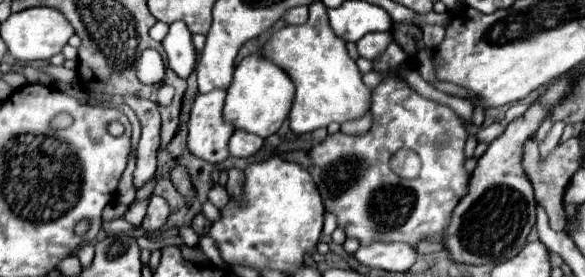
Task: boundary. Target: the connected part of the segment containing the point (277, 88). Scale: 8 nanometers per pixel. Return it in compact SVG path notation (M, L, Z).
M262 53L244 57L234 71L234 79L228 87L228 97L224 105L226 121L234 123L236 129L246 129L260 137L276 133L282 121L288 117L294 99L294 83L280 65L266 59Z

